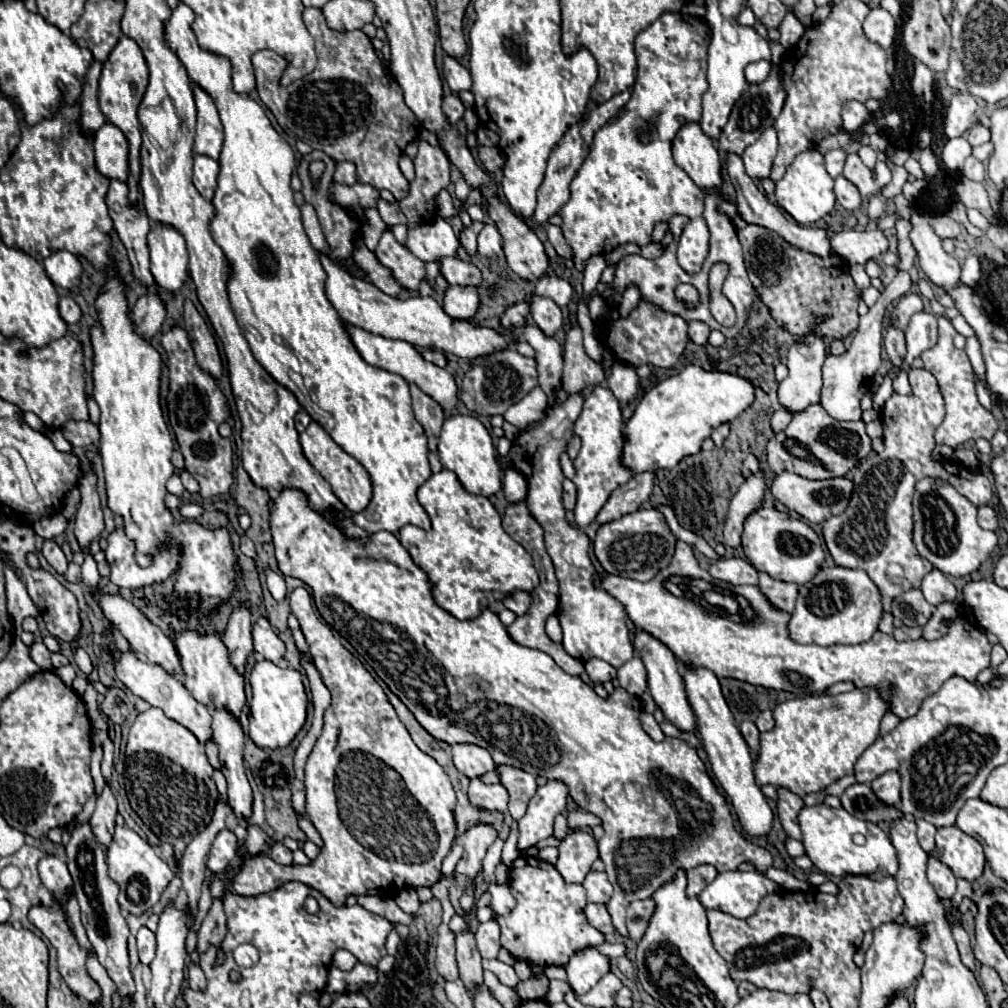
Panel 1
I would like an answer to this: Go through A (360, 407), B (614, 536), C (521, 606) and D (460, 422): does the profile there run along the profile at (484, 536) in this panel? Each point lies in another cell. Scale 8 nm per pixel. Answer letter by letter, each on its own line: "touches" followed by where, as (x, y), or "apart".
A: touches (423, 510)
B: apart
C: touches (513, 591)
D: touches (463, 487)

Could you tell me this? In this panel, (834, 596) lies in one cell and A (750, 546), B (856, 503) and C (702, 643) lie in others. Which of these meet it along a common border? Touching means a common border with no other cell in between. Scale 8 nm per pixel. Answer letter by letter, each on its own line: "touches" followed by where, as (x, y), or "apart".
A: touches (811, 579)
B: touches (869, 578)
C: touches (821, 645)

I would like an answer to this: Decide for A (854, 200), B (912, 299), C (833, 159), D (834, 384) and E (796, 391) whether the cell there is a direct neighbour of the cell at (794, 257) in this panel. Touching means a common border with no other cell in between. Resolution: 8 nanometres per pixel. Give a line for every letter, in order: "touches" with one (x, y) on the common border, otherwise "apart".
A: apart
B: apart
C: apart
D: touches (857, 328)
E: touches (805, 333)

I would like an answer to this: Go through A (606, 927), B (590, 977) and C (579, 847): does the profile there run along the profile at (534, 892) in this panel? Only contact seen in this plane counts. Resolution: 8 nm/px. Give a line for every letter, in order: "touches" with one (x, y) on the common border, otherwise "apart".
A: touches (590, 924)
B: touches (576, 951)
C: touches (563, 877)

